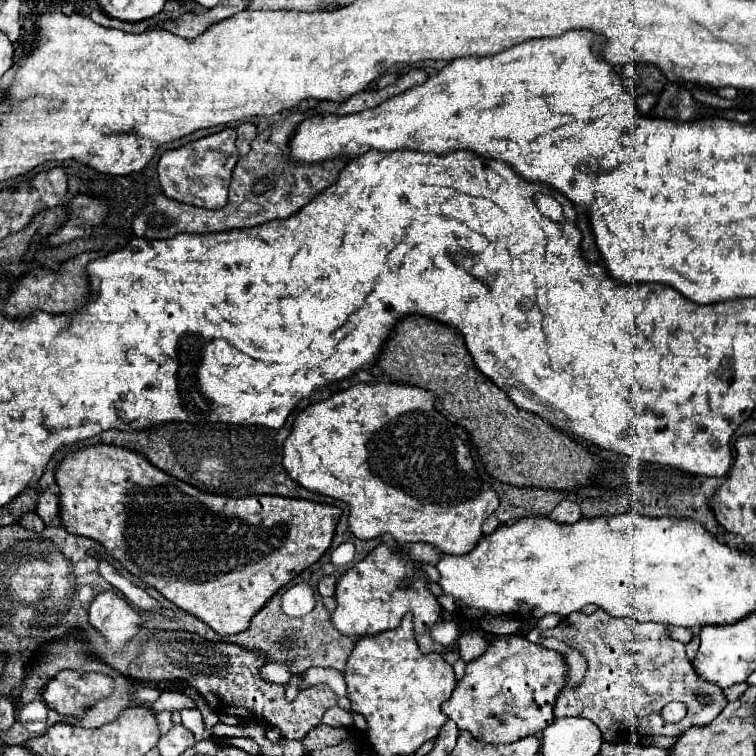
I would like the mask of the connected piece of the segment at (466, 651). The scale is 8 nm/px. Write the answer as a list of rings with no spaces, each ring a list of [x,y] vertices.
[[[480,628],[464,632],[458,640],[458,652],[464,662],[472,662],[480,658],[486,652],[486,646],[488,646],[488,638]]]

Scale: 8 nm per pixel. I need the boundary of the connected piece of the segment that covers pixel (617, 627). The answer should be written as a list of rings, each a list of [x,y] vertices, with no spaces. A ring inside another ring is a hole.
[[[596,610],[592,614],[574,612],[570,616],[562,618],[558,626],[544,630],[542,636],[546,636],[546,638],[554,636],[554,638],[566,642],[570,648],[576,648],[578,652],[582,652],[582,656],[588,660],[588,672],[586,672],[584,682],[576,690],[570,690],[570,688],[562,690],[562,694],[558,696],[556,706],[554,706],[554,716],[556,718],[562,718],[562,716],[588,718],[600,728],[602,738],[606,742],[638,744],[638,740],[648,738],[648,736],[658,736],[658,734],[660,736],[680,736],[690,726],[704,726],[704,724],[712,722],[712,718],[728,704],[718,686],[714,686],[710,682],[702,682],[702,678],[698,678],[698,674],[694,674],[694,666],[686,658],[684,644],[674,640],[668,634],[668,626],[640,624],[630,618],[614,618],[614,616],[606,614],[604,610]],[[696,692],[710,696],[712,706],[702,706],[696,698]],[[668,702],[684,702],[686,704],[688,712],[676,724],[668,724],[660,716],[662,708]]]

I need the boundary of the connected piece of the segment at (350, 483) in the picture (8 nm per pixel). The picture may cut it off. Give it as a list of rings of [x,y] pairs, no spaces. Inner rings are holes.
[[[356,384],[350,390],[336,392],[328,400],[320,400],[316,404],[310,404],[304,408],[298,418],[294,420],[292,432],[284,442],[284,468],[290,474],[292,480],[296,480],[300,486],[304,486],[310,492],[324,494],[336,500],[344,500],[350,508],[348,514],[348,526],[350,532],[360,540],[370,540],[376,536],[390,534],[398,544],[414,544],[414,542],[428,542],[436,548],[440,548],[444,554],[468,554],[478,540],[482,538],[482,522],[498,508],[498,496],[488,482],[478,478],[478,472],[474,468],[474,462],[470,458],[470,448],[464,444],[464,440],[454,434],[454,424],[448,422],[440,412],[434,408],[434,394],[416,386],[404,386],[404,384]]]

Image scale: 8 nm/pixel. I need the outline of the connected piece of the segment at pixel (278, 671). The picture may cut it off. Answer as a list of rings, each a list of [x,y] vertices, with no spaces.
[[[268,662],[262,670],[260,670],[260,674],[262,674],[262,678],[266,680],[266,682],[276,682],[276,684],[288,684],[288,676],[290,676],[290,666],[288,664],[274,664],[274,662]]]

